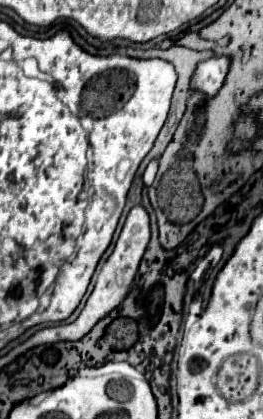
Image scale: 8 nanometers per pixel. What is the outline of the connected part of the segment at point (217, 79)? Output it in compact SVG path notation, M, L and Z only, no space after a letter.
M213 56L197 66L191 88L199 88L207 98L211 98L223 84L227 70L229 70L229 58Z

